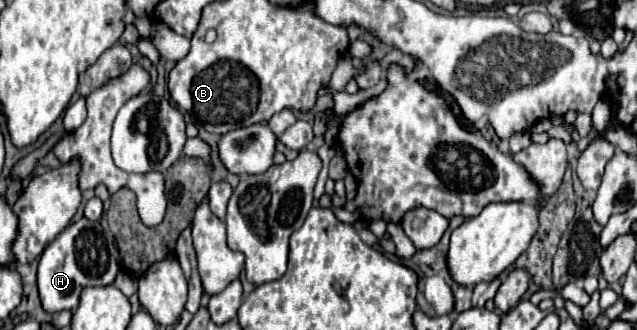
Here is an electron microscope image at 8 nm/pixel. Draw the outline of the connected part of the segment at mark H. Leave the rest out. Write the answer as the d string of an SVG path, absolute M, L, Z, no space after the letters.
M87 218L71 222L49 246L45 246L39 258L37 286L41 304L49 314L57 314L61 310L75 310L79 304L79 294L85 286L109 286L113 284L117 272L117 246L111 232L103 232L101 222L93 222Z

